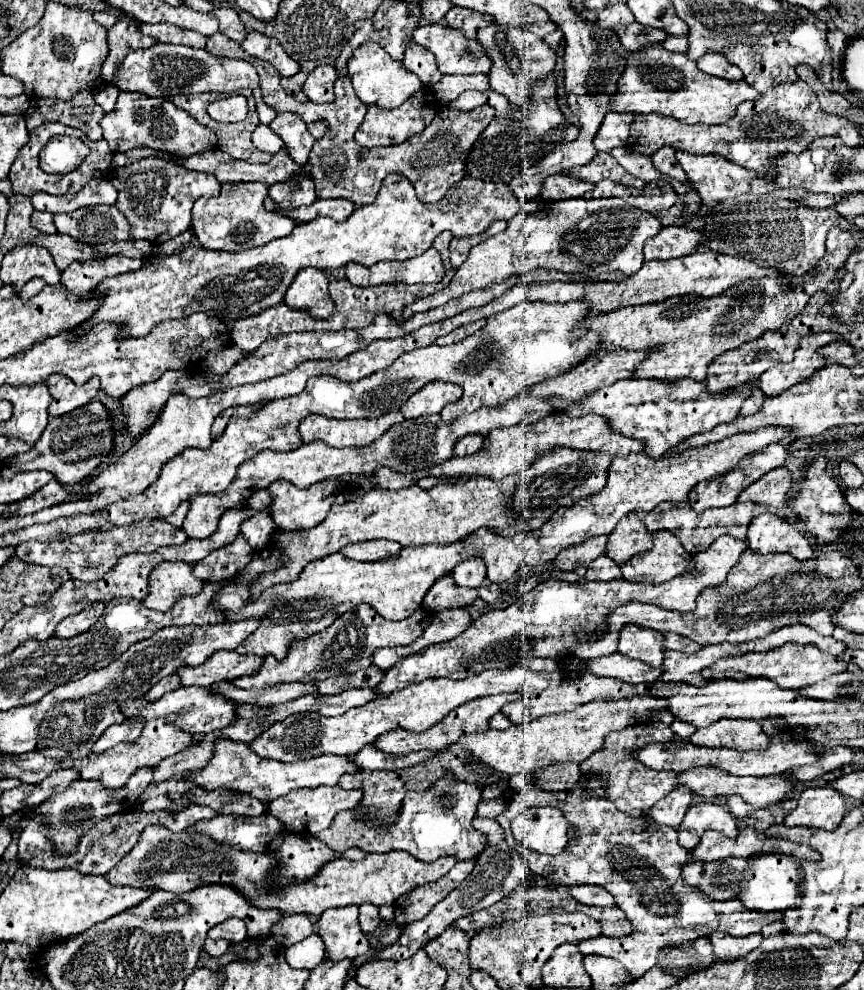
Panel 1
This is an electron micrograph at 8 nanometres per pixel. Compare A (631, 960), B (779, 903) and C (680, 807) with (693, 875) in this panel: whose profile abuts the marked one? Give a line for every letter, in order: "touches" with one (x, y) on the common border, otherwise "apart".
A: touches (698, 888)
B: touches (741, 876)
C: apart

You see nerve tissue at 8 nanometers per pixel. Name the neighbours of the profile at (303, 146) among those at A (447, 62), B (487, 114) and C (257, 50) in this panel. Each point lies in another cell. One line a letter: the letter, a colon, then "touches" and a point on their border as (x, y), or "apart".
A: apart
B: touches (310, 151)
C: apart

